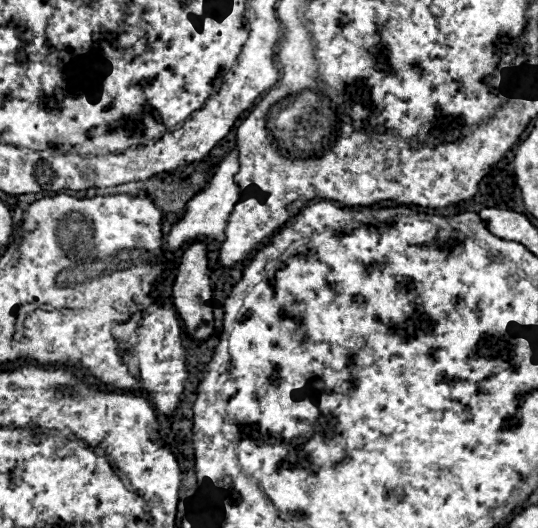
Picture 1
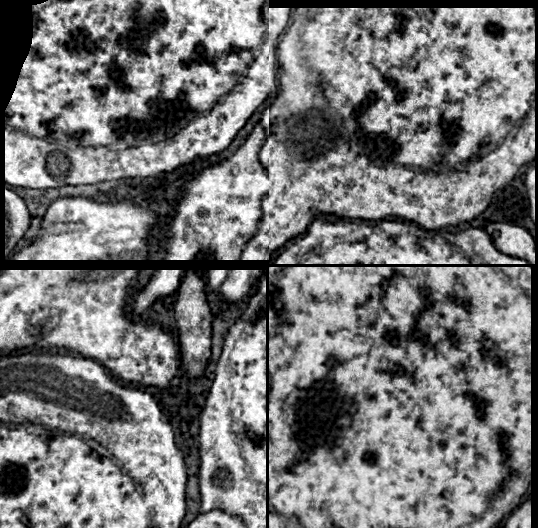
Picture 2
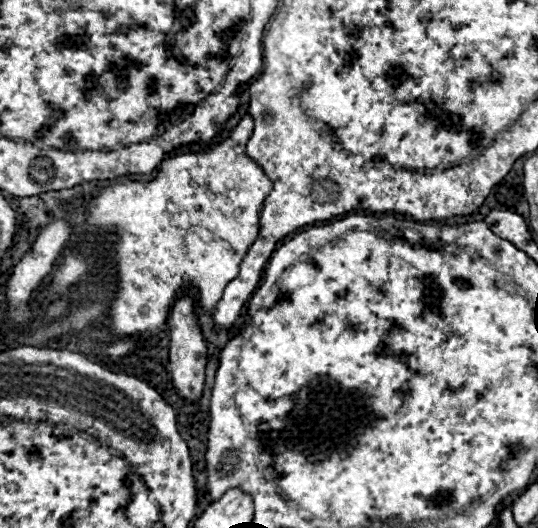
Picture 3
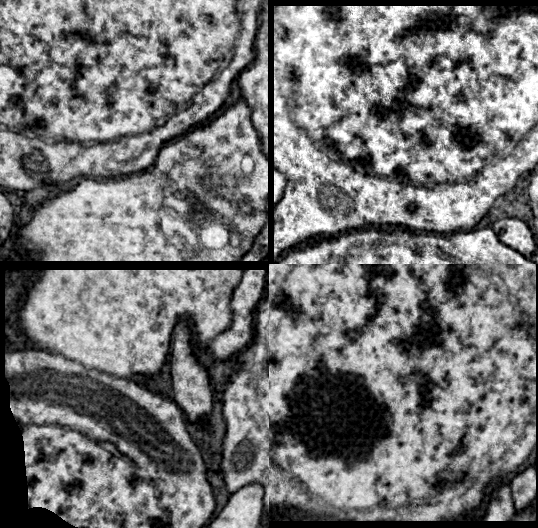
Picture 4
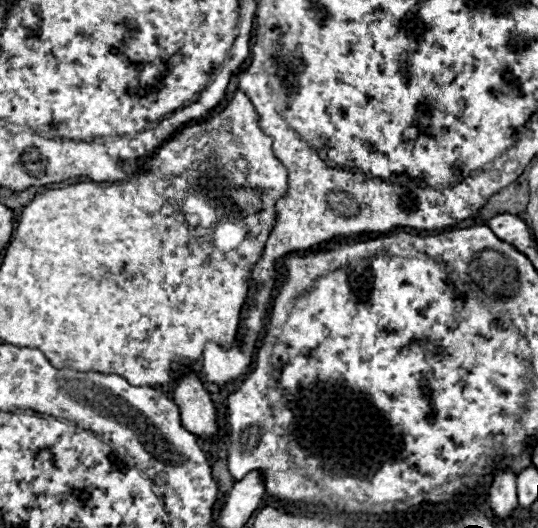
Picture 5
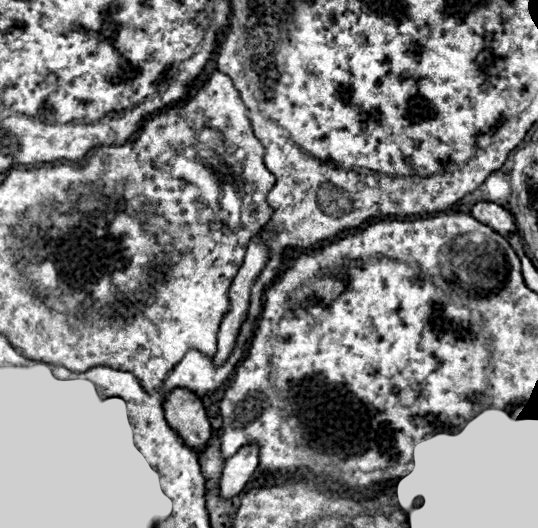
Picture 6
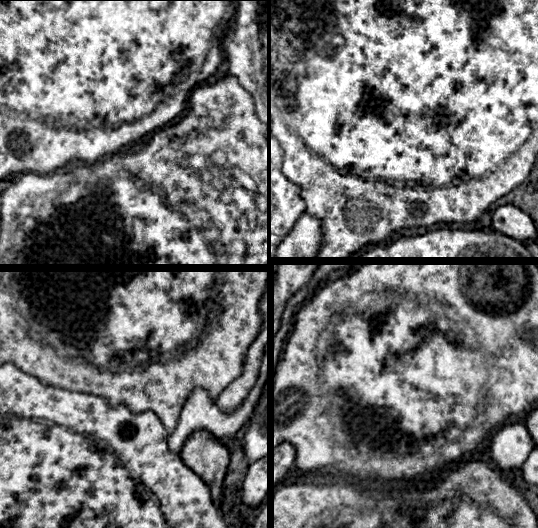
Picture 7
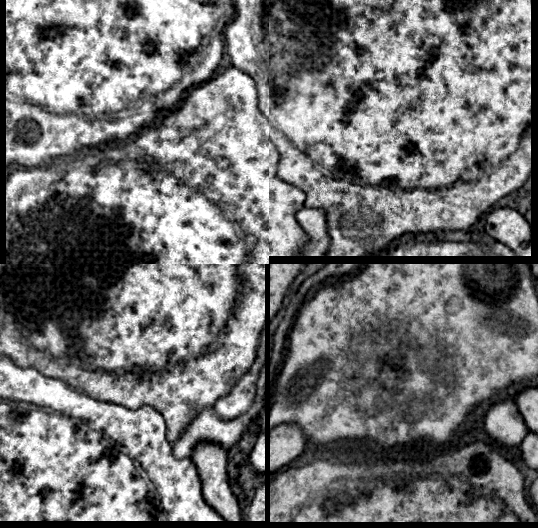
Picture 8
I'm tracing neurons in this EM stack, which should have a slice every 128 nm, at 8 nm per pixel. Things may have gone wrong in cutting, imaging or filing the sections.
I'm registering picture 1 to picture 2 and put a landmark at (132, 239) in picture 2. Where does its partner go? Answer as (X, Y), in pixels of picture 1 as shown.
(119, 245)

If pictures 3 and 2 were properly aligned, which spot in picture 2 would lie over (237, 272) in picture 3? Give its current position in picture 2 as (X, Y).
(242, 278)

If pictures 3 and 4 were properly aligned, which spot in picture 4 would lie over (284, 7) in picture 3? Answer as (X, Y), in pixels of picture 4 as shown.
(289, 13)

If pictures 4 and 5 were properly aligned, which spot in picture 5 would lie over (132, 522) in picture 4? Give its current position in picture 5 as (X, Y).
(127, 517)

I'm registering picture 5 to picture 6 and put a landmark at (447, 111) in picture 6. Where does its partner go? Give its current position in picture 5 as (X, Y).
(466, 125)

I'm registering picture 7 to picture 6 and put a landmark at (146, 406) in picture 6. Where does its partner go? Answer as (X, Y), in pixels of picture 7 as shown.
(161, 426)

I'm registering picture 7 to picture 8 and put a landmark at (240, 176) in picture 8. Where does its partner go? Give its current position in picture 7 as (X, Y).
(231, 176)

